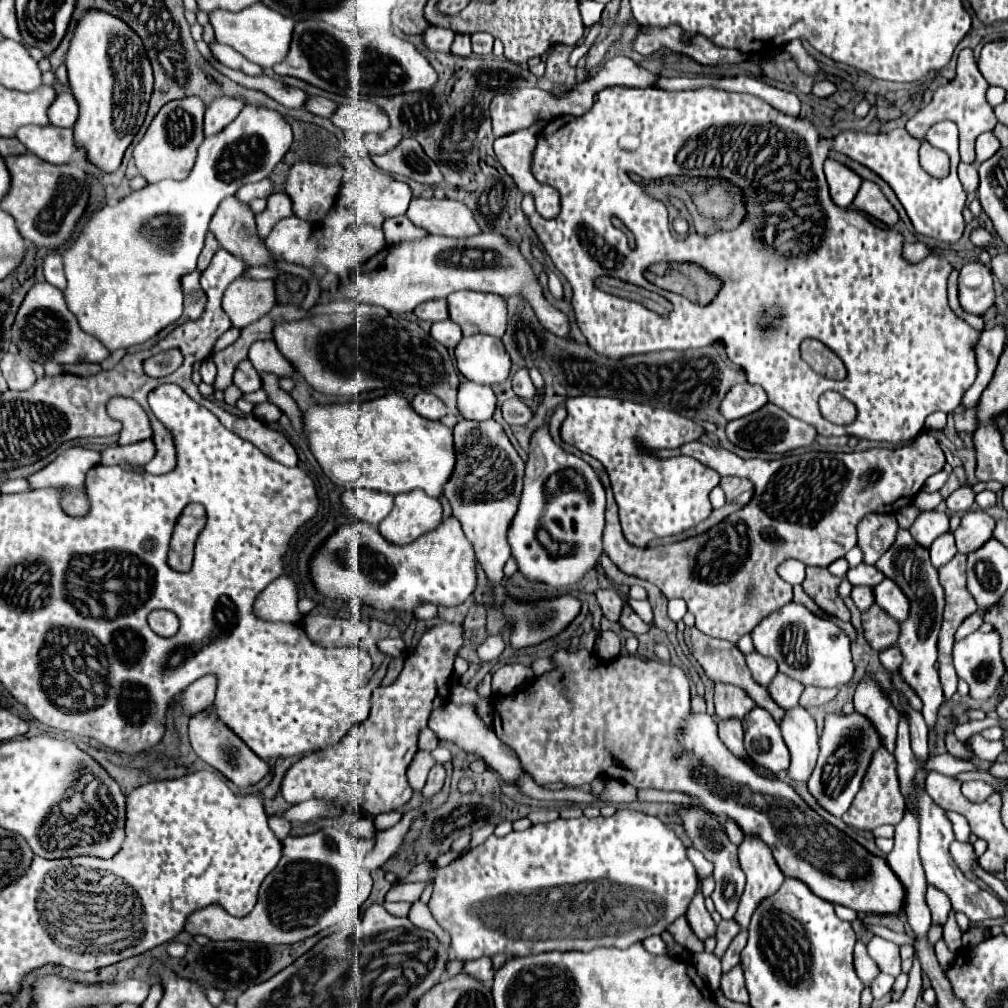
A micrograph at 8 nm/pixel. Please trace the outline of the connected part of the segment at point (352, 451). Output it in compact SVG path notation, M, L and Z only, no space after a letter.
M390 393L373 399L373 401L353 401L343 405L311 405L305 413L305 439L309 443L311 453L325 473L335 459L353 459L361 465L361 477L357 479L357 487L381 491L381 493L407 493L413 489L423 489L431 497L441 497L443 485L447 483L453 465L455 465L455 449L453 449L453 433L439 421L427 421L417 415L411 403L399 393Z

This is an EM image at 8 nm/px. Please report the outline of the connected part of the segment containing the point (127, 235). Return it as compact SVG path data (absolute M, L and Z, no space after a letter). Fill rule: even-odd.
M245 105L235 121L231 121L223 131L205 137L197 151L195 167L185 181L167 179L155 185L147 185L129 193L125 199L99 209L81 229L73 245L63 251L63 267L67 277L67 289L63 295L69 311L77 317L79 327L85 333L97 337L109 351L115 351L121 347L127 349L131 345L145 343L161 329L175 323L183 311L181 279L197 267L209 221L217 211L217 205L225 197L235 195L241 185L265 179L289 151L291 141L291 127L283 115L263 105ZM151 221L177 221L179 225L155 231Z

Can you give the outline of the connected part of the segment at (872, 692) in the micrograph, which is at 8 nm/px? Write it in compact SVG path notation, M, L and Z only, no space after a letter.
M867 677L859 683L853 703L855 703L855 711L865 715L873 723L875 731L879 733L881 745L889 753L893 753L899 715L895 707L891 705L887 693L871 677Z

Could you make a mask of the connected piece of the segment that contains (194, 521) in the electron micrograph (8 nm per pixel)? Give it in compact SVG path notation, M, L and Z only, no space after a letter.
M197 503L187 505L183 511L183 517L177 519L171 535L167 563L169 567L173 567L173 571L181 571L181 573L189 571L193 561L195 539L203 527L205 527L205 509Z

